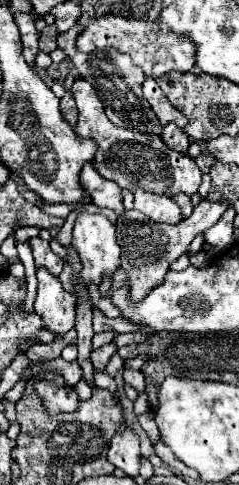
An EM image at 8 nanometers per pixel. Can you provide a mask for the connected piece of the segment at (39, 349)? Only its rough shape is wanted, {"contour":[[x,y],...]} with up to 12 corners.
{"contour":[[77,332],[55,336],[51,344],[37,344],[25,352],[31,364],[37,364],[61,356],[61,350],[77,342]]}

